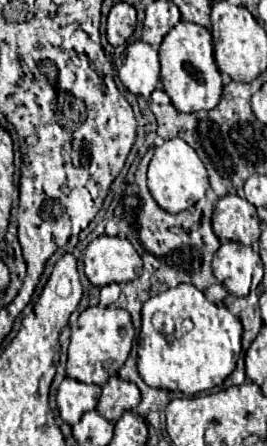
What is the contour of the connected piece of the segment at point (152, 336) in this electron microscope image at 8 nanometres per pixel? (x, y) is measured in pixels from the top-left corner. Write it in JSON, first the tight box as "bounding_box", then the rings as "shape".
{"bounding_box":[138,283,242,395],"shape":[[[180,283],[150,297],[142,307],[142,329],[138,335],[138,371],[146,385],[166,391],[194,395],[210,391],[234,371],[242,349],[240,319],[224,305],[210,303],[194,285]]]}

